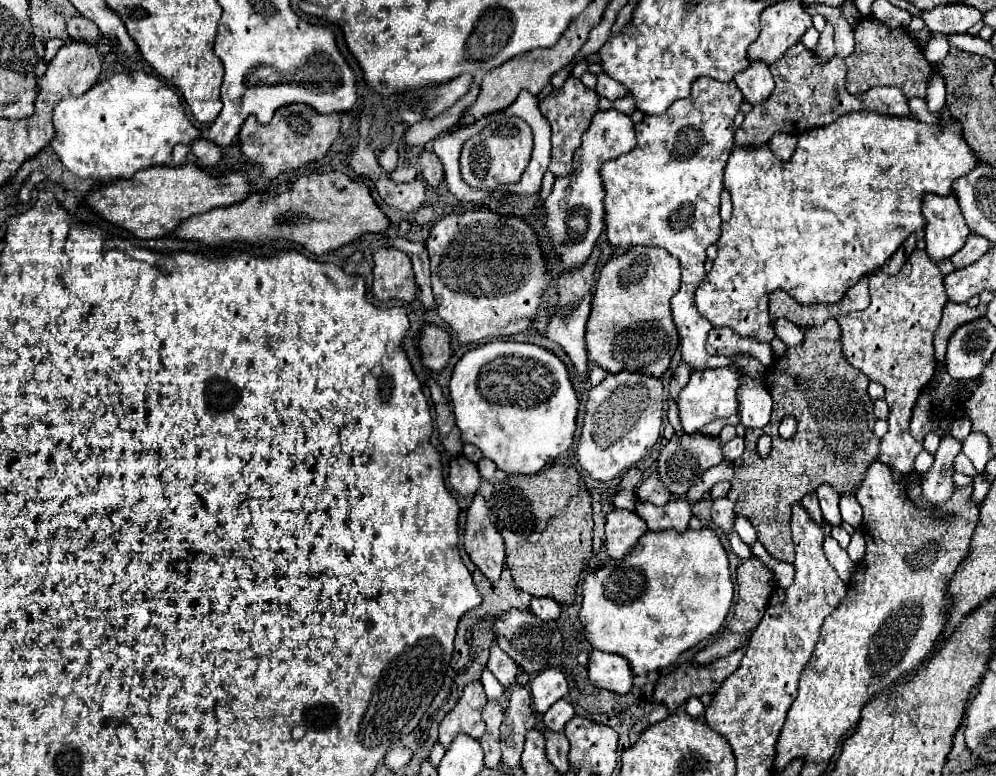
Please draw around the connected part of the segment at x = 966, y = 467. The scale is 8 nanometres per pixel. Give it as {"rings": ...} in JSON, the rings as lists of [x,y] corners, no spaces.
{"rings":[[[960,453],[955,459],[955,471],[966,473],[972,477],[976,476],[976,470],[971,461],[963,453]]]}

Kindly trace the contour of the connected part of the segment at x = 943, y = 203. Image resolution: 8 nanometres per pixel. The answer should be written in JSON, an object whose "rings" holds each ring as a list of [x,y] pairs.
{"rings":[[[924,193],[922,213],[926,219],[924,239],[926,239],[928,257],[934,263],[952,257],[970,235],[970,229],[962,217],[956,197]]]}

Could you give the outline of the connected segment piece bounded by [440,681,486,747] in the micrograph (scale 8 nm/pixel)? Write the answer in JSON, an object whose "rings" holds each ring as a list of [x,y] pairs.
{"rings":[[[480,681],[468,683],[456,707],[440,723],[440,743],[448,747],[456,733],[468,733],[474,739],[480,739],[486,729],[486,723],[480,715],[484,703],[486,703],[486,695],[482,683]]]}

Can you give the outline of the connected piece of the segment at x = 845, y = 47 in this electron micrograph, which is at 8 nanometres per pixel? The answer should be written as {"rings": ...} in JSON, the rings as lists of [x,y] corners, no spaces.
{"rings":[[[812,4],[806,7],[806,11],[811,16],[821,14],[832,21],[834,25],[834,43],[836,48],[836,57],[846,59],[852,51],[854,51],[854,31],[852,27],[844,21],[844,17],[840,17],[840,11],[834,7],[828,7],[824,4]]]}

